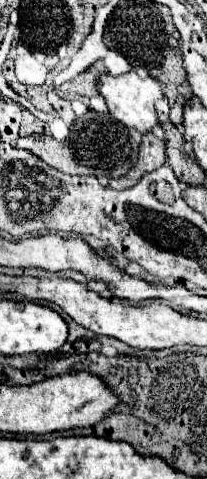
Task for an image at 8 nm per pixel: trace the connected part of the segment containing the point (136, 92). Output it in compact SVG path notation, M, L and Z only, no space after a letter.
M130 70L122 76L102 74L102 84L98 84L98 90L106 100L110 114L118 122L122 122L124 126L132 126L142 134L142 132L150 130L152 126L158 124L154 104L156 104L158 98L162 98L162 88L160 88L158 80L154 80L152 76L140 76L136 70Z

